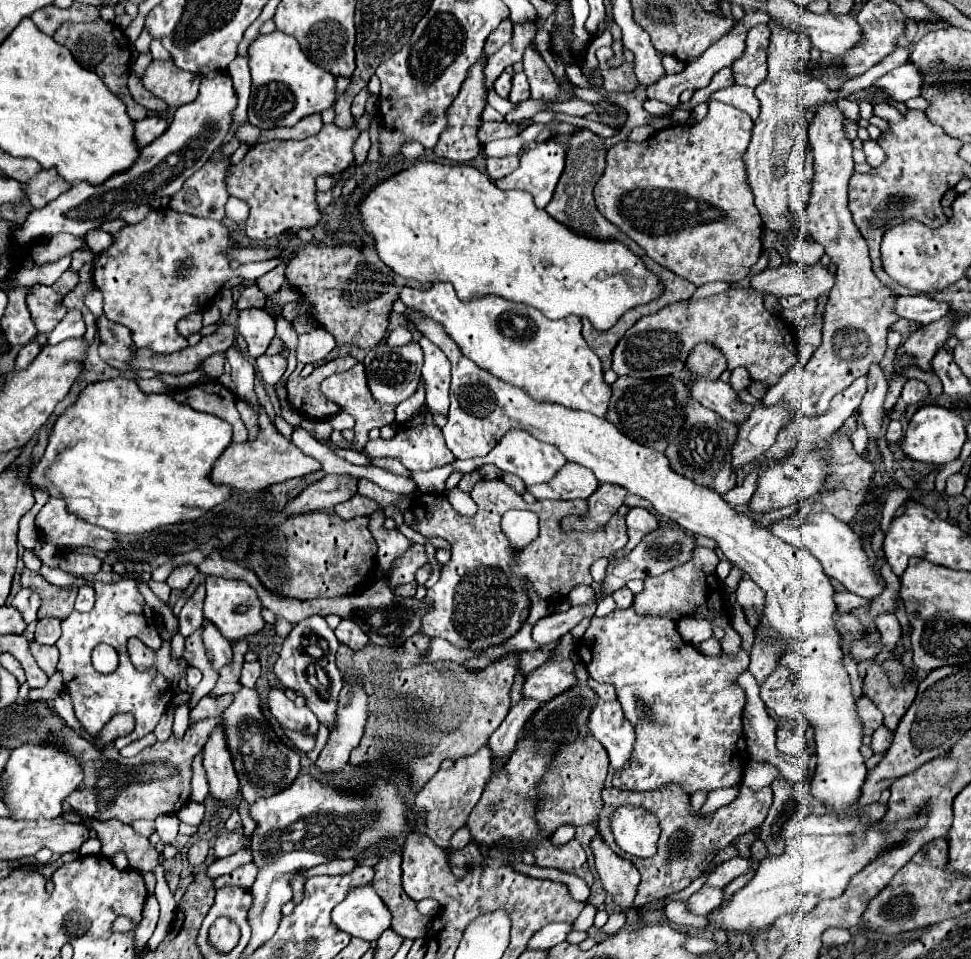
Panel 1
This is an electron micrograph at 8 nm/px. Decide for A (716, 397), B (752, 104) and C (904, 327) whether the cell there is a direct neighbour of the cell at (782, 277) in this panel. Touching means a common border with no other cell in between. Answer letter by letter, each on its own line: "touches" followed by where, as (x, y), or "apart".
A: apart
B: apart
C: apart

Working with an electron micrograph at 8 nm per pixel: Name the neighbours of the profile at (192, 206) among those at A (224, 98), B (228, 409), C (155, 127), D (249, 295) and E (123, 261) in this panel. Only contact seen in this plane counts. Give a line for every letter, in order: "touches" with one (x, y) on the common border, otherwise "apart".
A: touches (189, 178)
B: apart
C: apart
D: apart
E: touches (193, 215)

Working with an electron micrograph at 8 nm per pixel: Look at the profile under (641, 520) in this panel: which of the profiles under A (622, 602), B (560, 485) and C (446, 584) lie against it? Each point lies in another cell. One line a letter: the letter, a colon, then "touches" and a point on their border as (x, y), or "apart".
A: apart
B: apart
C: touches (627, 537)

